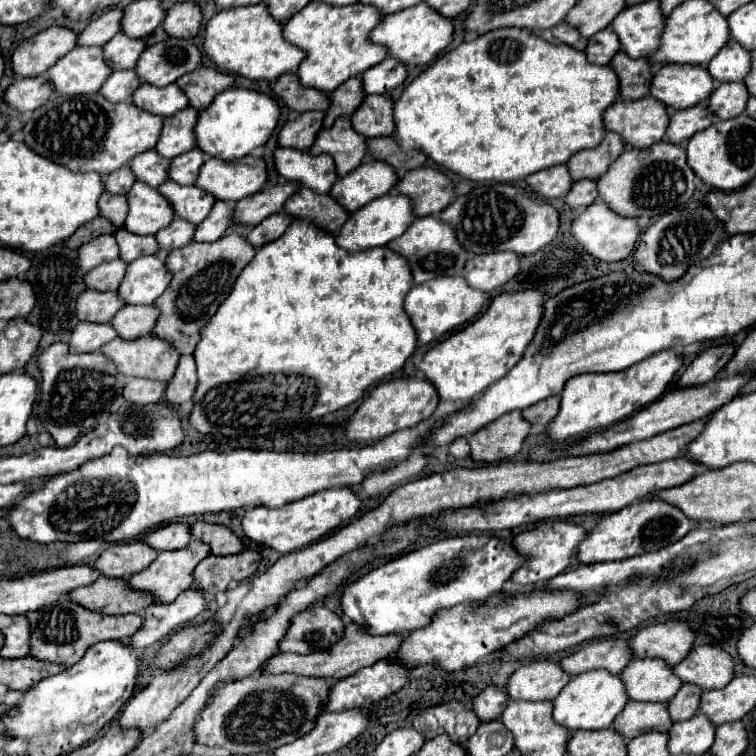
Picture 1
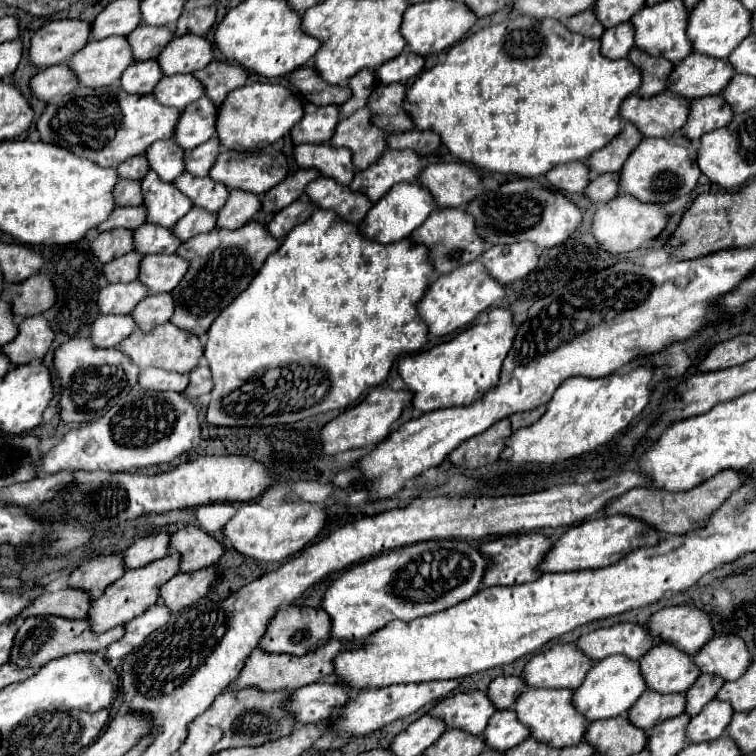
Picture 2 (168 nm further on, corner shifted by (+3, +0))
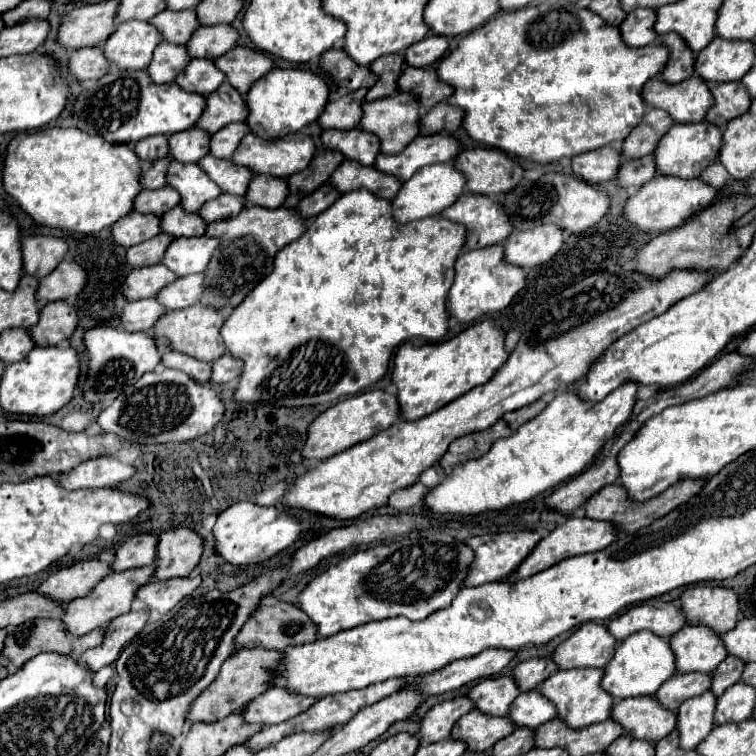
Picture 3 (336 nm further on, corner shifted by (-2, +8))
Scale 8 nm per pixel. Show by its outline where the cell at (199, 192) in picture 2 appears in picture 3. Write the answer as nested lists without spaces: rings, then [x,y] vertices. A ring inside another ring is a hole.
[[[211,155],[203,157],[197,165],[219,185],[223,193],[231,195],[245,195],[247,185],[253,177],[253,173],[247,167],[231,165],[229,159],[215,159]]]

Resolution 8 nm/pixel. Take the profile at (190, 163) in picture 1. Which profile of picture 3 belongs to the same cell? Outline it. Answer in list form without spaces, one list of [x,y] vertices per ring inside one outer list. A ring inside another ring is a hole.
[[[231,123],[225,125],[223,129],[219,129],[217,133],[211,135],[211,143],[209,143],[209,155],[217,157],[217,159],[229,159],[233,155],[233,151],[237,149],[239,141],[243,135],[247,135],[247,125],[243,123]]]

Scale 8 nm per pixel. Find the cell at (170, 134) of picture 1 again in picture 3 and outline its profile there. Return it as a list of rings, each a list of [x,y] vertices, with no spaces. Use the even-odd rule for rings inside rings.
[[[223,83],[215,93],[207,95],[207,107],[199,121],[195,123],[195,127],[207,133],[215,133],[229,123],[243,121],[245,117],[247,117],[245,99],[239,95],[237,89],[231,89],[229,83]]]

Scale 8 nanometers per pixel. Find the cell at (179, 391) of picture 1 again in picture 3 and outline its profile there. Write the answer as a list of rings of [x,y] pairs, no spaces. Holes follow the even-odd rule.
[[[225,353],[223,357],[219,357],[215,363],[213,363],[213,369],[211,369],[211,383],[227,383],[227,381],[233,381],[239,377],[241,373],[241,367],[243,363],[233,359],[229,353]]]

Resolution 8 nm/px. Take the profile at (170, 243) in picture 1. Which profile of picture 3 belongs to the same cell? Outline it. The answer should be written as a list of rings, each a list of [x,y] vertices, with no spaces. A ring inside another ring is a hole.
[[[219,195],[217,199],[207,201],[197,213],[205,223],[213,223],[213,221],[221,221],[221,219],[229,219],[235,217],[243,207],[245,207],[245,197],[233,197],[233,195]]]

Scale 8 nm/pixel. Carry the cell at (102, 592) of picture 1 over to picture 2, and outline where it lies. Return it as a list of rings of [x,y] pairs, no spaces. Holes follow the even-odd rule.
[[[66,587],[66,589],[60,589],[60,591],[46,591],[46,593],[42,593],[36,601],[32,601],[12,621],[16,621],[16,619],[28,619],[28,617],[44,617],[44,615],[54,615],[54,617],[64,617],[64,619],[86,619],[88,607],[90,607],[90,595],[88,593],[82,593],[78,589]]]

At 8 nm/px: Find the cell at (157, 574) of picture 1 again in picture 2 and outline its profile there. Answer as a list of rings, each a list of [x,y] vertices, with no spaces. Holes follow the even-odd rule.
[[[170,555],[158,559],[142,569],[124,571],[124,575],[118,581],[114,581],[112,585],[108,585],[100,597],[90,601],[90,609],[88,609],[90,629],[94,633],[102,633],[102,631],[108,631],[116,625],[124,625],[132,617],[142,615],[150,605],[154,605],[158,601],[158,585],[166,583],[176,573],[178,573],[178,561],[174,561],[174,557],[170,557]]]

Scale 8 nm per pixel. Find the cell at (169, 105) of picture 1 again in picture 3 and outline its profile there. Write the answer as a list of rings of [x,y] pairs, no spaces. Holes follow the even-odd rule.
[[[191,59],[187,67],[175,77],[175,83],[189,93],[209,95],[225,81],[225,75],[215,69],[211,59]]]

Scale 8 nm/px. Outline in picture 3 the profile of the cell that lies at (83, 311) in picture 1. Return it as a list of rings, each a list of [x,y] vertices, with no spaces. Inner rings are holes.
[[[151,265],[133,269],[123,281],[123,295],[127,301],[155,297],[155,293],[163,287],[173,283],[177,277],[165,265]]]

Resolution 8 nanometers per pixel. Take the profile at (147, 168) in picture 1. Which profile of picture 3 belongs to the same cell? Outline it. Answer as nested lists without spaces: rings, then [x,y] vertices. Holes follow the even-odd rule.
[[[187,129],[169,135],[169,155],[181,163],[197,163],[209,147],[209,135],[203,129]]]

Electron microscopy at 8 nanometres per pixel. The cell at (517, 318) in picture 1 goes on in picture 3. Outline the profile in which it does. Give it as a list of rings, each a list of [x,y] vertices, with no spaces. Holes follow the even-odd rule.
[[[483,319],[447,341],[423,343],[421,347],[413,347],[411,341],[403,343],[399,347],[399,357],[395,353],[393,359],[393,381],[397,385],[401,415],[415,421],[437,411],[469,389],[487,383],[507,359],[505,331],[495,319]]]

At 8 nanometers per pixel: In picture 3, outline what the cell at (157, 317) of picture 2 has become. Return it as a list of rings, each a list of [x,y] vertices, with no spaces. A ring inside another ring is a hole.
[[[187,275],[173,281],[173,285],[163,287],[155,295],[155,299],[167,311],[173,311],[173,309],[183,309],[183,307],[199,303],[201,293],[203,293],[203,275]]]

